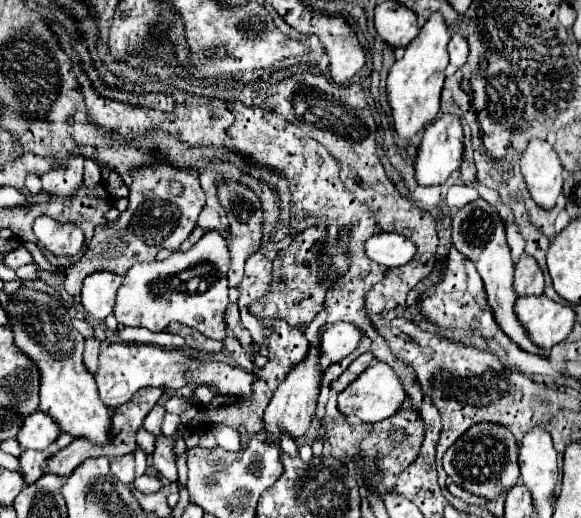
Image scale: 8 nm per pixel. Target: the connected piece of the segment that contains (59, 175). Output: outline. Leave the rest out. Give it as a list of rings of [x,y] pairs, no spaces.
[[[72,158],[68,160],[68,166],[64,166],[64,170],[50,170],[48,174],[44,174],[42,178],[44,194],[50,196],[56,194],[60,198],[72,196],[82,184],[82,168],[84,168],[84,160]]]

